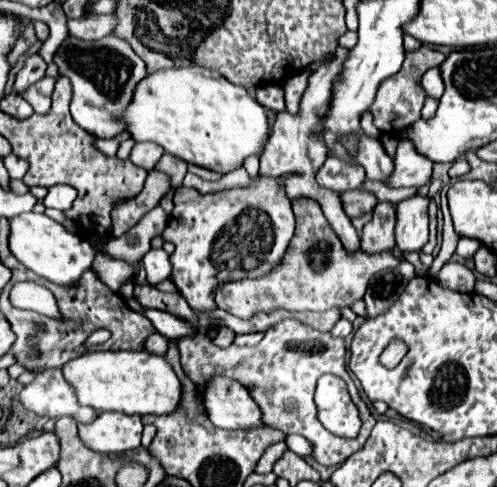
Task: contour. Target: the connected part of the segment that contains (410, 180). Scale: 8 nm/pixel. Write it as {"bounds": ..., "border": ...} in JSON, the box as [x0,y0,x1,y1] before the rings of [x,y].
{"bounds":[384,140,434,188],"border":[[[400,140],[396,156],[394,156],[394,170],[384,180],[384,184],[390,188],[424,186],[432,178],[432,166],[434,164],[430,164],[430,160],[426,160],[424,156],[418,156],[418,152],[414,152],[410,142]]]}

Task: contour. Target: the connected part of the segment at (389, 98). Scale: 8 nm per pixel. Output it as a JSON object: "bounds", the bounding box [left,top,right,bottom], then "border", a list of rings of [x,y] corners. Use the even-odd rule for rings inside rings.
{"bounds":[370,46,446,132],"border":[[[420,46],[414,52],[406,52],[404,64],[400,68],[398,74],[386,78],[380,88],[378,88],[378,96],[374,100],[374,104],[370,106],[370,112],[374,114],[374,124],[380,132],[400,132],[406,130],[412,122],[416,122],[420,118],[420,110],[424,106],[426,100],[426,92],[420,86],[420,74],[424,74],[428,68],[440,66],[446,60],[446,56],[438,50],[432,50],[428,46]]]}

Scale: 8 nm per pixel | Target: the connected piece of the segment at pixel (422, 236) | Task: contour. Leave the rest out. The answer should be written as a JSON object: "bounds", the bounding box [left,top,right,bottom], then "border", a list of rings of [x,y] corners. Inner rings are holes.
{"bounds":[396,194,428,252],"border":[[[416,194],[408,200],[402,200],[396,210],[396,246],[402,252],[420,252],[428,242],[428,198]]]}

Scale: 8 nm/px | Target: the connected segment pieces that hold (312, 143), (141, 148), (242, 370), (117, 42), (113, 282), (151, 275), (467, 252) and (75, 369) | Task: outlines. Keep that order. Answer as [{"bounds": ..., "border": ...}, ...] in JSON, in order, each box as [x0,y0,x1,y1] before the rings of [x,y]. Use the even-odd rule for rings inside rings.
[{"bounds":[258,50,360,254],"border":[[[336,50],[336,58],[328,66],[320,66],[314,70],[308,78],[308,86],[304,90],[304,96],[300,100],[298,114],[280,112],[276,118],[276,124],[272,128],[272,134],[259,155],[260,168],[258,174],[267,176],[282,176],[286,172],[286,194],[288,198],[312,198],[322,206],[324,216],[328,218],[330,226],[338,234],[340,242],[344,244],[346,252],[354,254],[360,248],[360,236],[354,230],[350,218],[342,210],[340,194],[328,188],[320,188],[316,182],[316,172],[326,160],[326,148],[322,148],[322,138],[318,136],[318,128],[322,124],[322,116],[326,114],[326,104],[330,102],[330,80],[334,80],[334,72],[338,72],[338,60],[346,56],[348,50]]]},{"bounds":[130,144,164,170],"border":[[[136,144],[132,148],[130,160],[144,170],[152,170],[162,154],[164,154],[164,148],[158,148],[158,144]]]},{"bounds":[178,320,376,466],"border":[[[282,320],[274,324],[270,330],[266,330],[262,342],[250,348],[240,348],[236,344],[228,348],[218,348],[206,336],[186,336],[178,340],[178,350],[182,356],[182,368],[188,374],[188,378],[196,384],[196,394],[202,400],[208,384],[206,380],[214,376],[228,376],[238,380],[248,388],[254,401],[258,402],[264,422],[286,434],[302,434],[304,438],[308,438],[314,444],[312,456],[324,466],[340,466],[350,454],[354,454],[358,448],[364,446],[372,426],[376,424],[372,412],[364,404],[346,370],[344,340],[332,336],[330,332],[314,330],[308,324],[302,324],[300,320]],[[322,374],[336,374],[344,378],[344,382],[348,384],[348,392],[359,409],[362,421],[360,434],[356,438],[340,438],[336,434],[330,434],[318,420],[314,390]]]},{"bounds":[54,34,146,138],"border":[[[110,34],[102,40],[64,40],[54,54],[54,64],[58,66],[58,74],[70,78],[72,82],[72,102],[70,112],[78,126],[98,138],[112,138],[124,132],[124,124],[118,122],[118,116],[130,102],[134,86],[142,76],[146,76],[144,60],[126,44],[124,38]]]},{"bounds":[92,254,134,292],"border":[[[98,254],[96,260],[94,260],[94,266],[92,270],[98,274],[98,278],[114,292],[118,292],[120,284],[134,272],[126,262],[122,260],[112,260],[104,254]]]},{"bounds":[142,248,172,286],"border":[[[160,248],[160,250],[150,250],[144,260],[142,260],[144,268],[146,268],[146,278],[148,278],[148,284],[156,286],[160,284],[162,280],[166,280],[170,274],[172,274],[172,264],[168,260],[168,254]]]},{"bounds":[456,238,480,258],"border":[[[462,238],[462,240],[458,242],[456,254],[458,254],[458,256],[462,256],[462,258],[470,258],[470,256],[474,256],[474,252],[476,252],[478,248],[480,248],[480,244],[478,244],[476,240],[470,238]]]},{"bounds":[62,350,180,416],"border":[[[128,350],[128,352],[88,352],[88,354],[82,354],[74,360],[70,360],[68,364],[64,364],[62,374],[64,374],[66,382],[74,388],[78,404],[90,406],[96,412],[114,410],[114,412],[122,412],[122,414],[140,414],[140,416],[168,414],[168,412],[176,410],[176,404],[180,400],[180,380],[176,378],[170,364],[164,360],[164,356],[156,356],[146,350],[140,350],[140,352],[134,352],[134,350]]]}]

